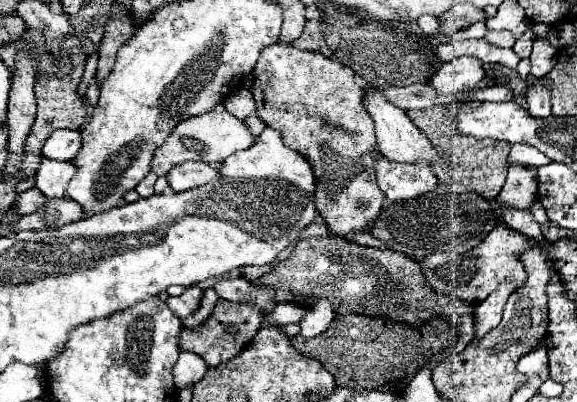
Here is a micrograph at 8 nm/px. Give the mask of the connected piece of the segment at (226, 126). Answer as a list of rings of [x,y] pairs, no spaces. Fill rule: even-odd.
[[[218,104],[208,114],[188,118],[186,122],[176,126],[176,130],[170,134],[166,144],[158,148],[158,152],[152,160],[152,172],[136,186],[136,192],[140,194],[140,198],[152,196],[156,178],[164,176],[172,166],[178,166],[178,164],[188,162],[188,160],[200,160],[200,162],[206,162],[206,164],[222,164],[228,156],[232,156],[238,150],[246,150],[252,144],[256,144],[256,136],[250,132],[246,122],[238,120],[236,116],[226,112],[226,108],[222,104]]]

